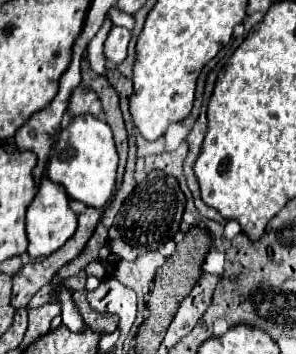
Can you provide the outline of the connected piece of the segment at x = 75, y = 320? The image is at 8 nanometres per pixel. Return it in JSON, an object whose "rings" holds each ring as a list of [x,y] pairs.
{"rings":[[[65,284],[59,286],[59,300],[61,300],[61,318],[63,318],[63,326],[67,326],[69,330],[83,330],[83,320],[79,314],[77,304],[71,300],[71,290],[67,290]]]}

